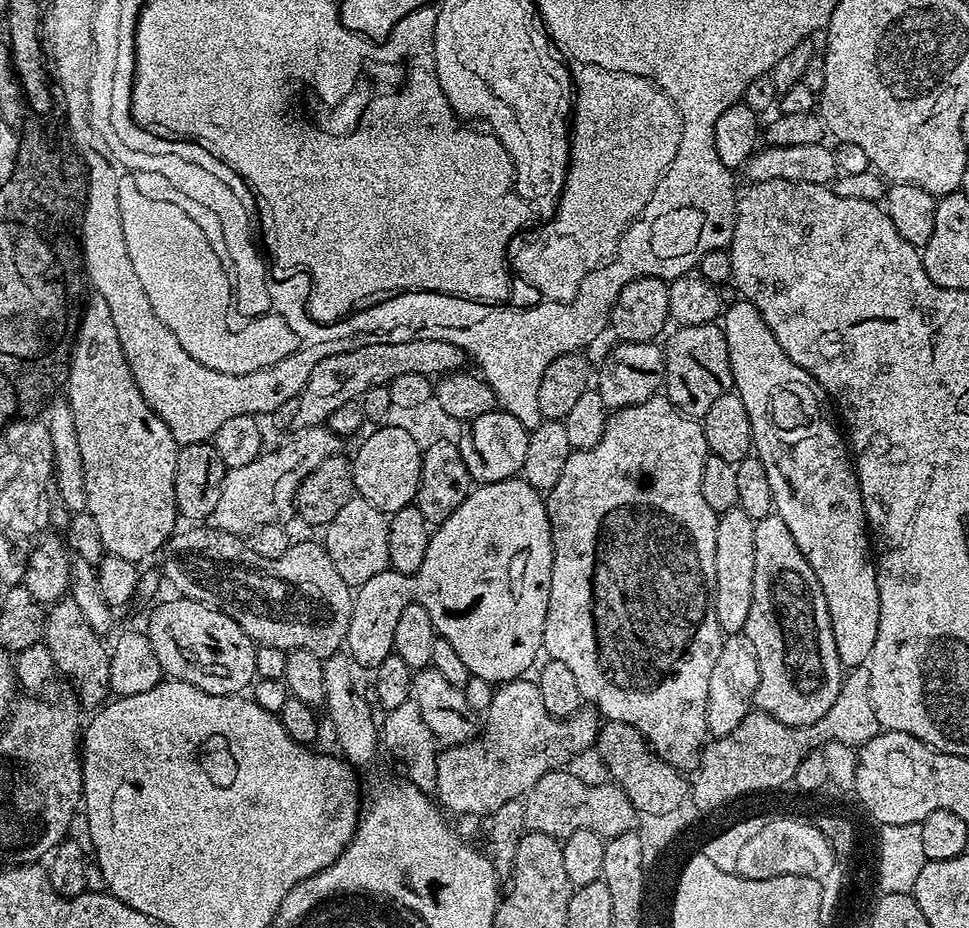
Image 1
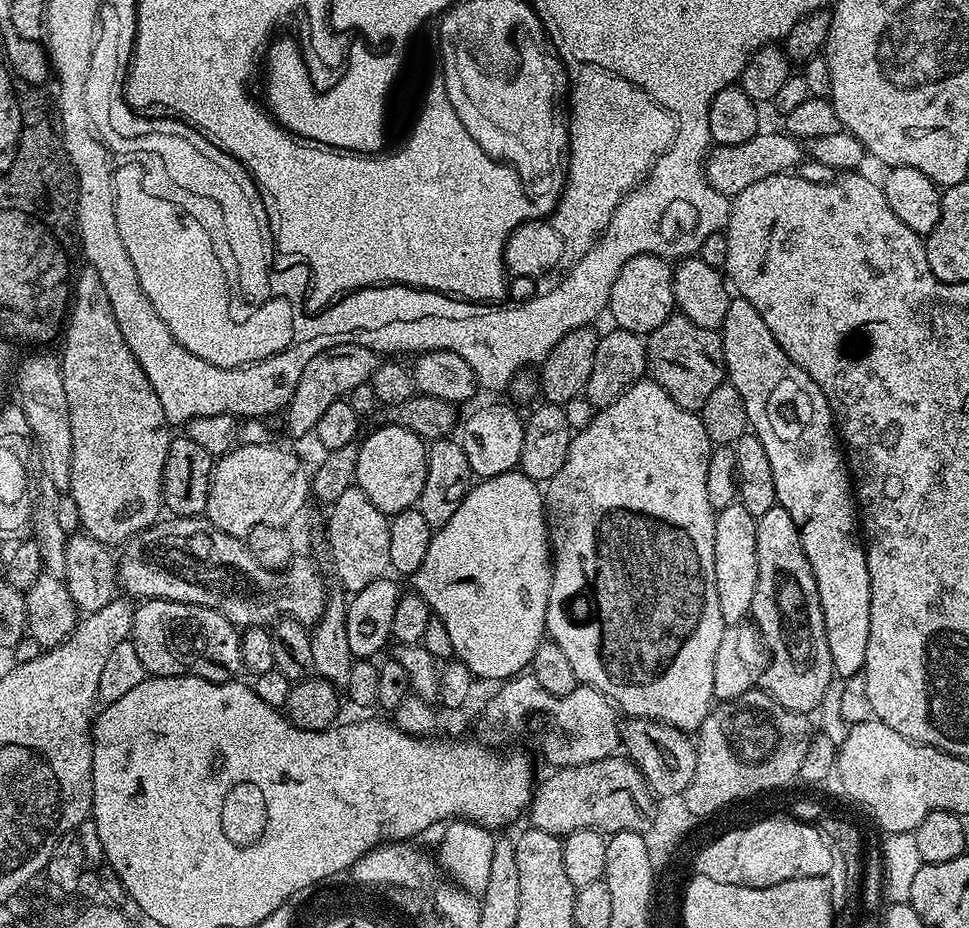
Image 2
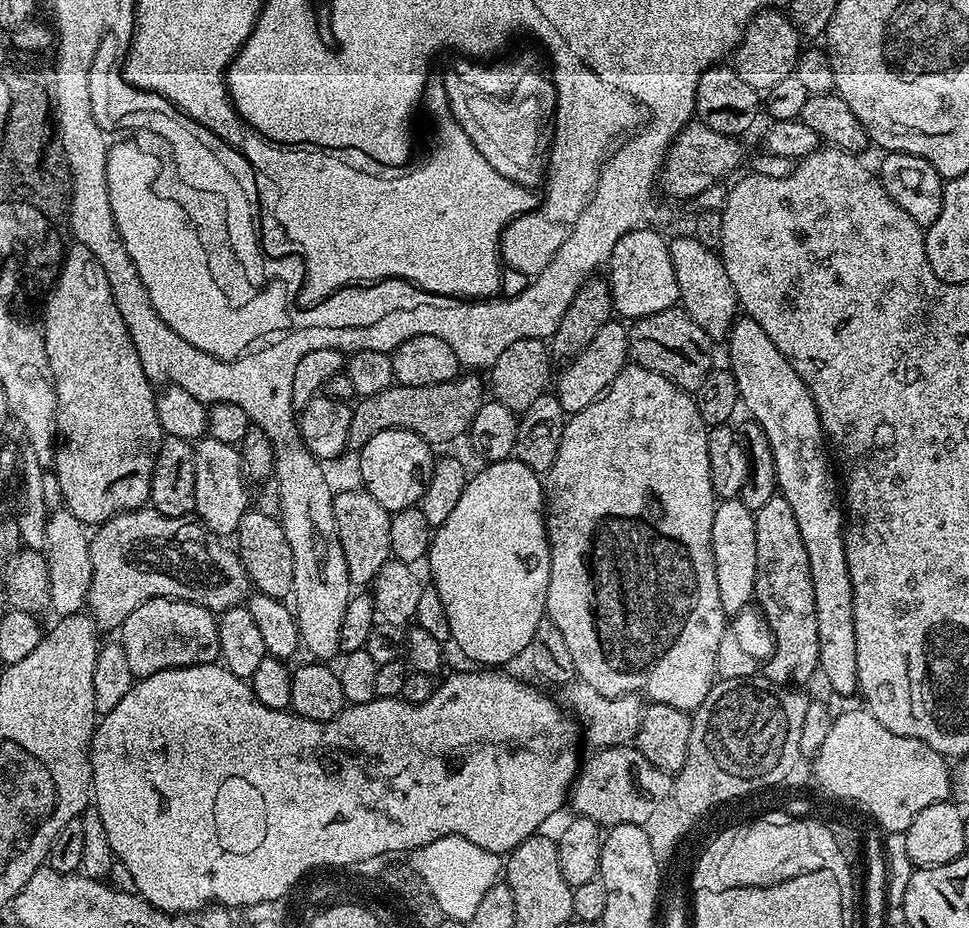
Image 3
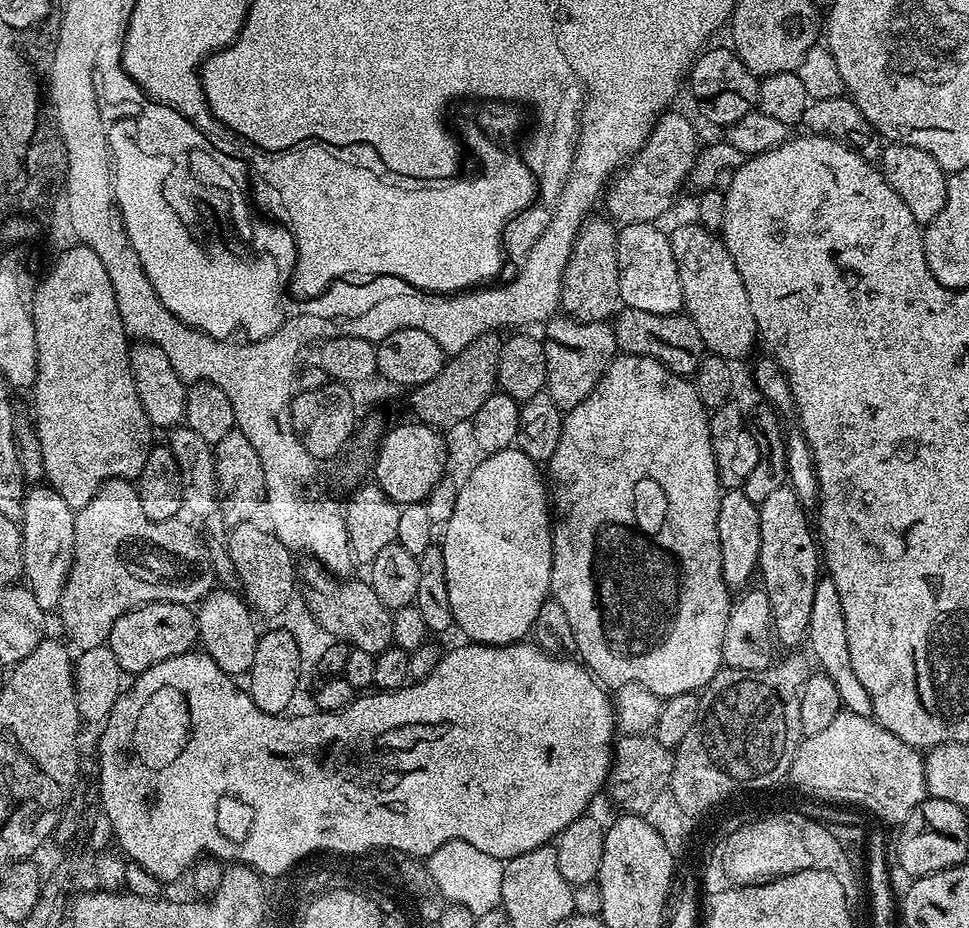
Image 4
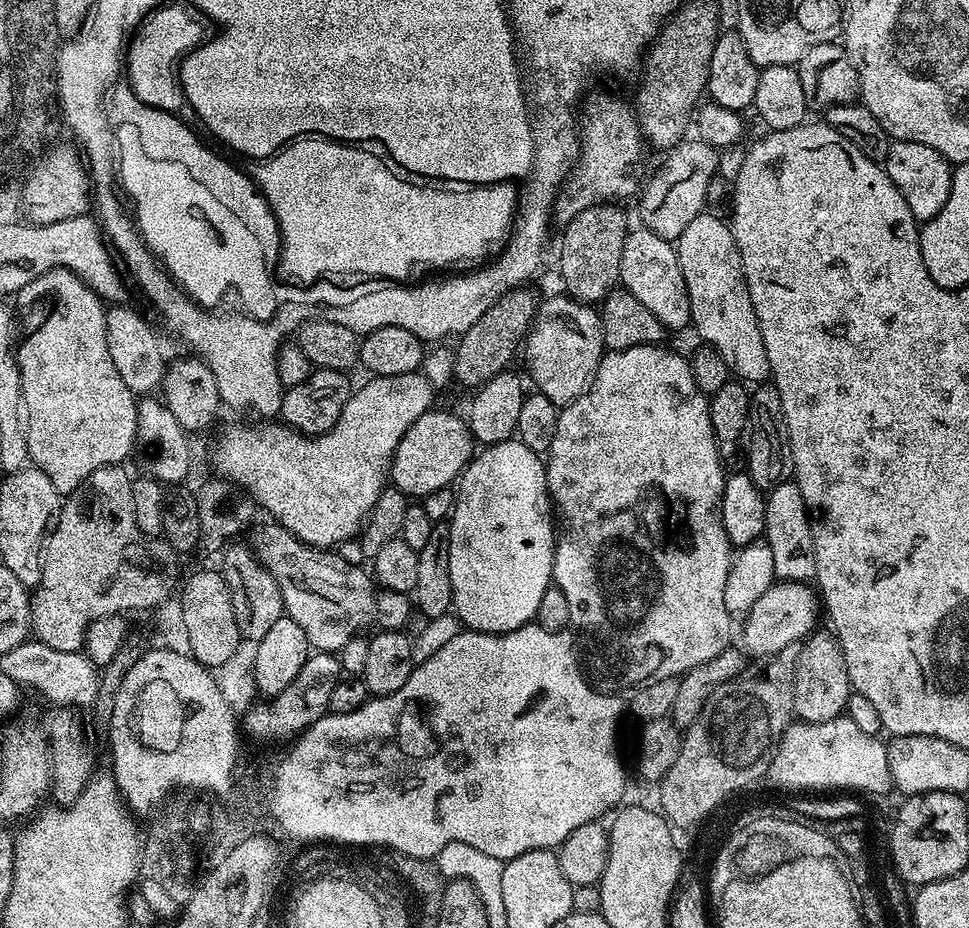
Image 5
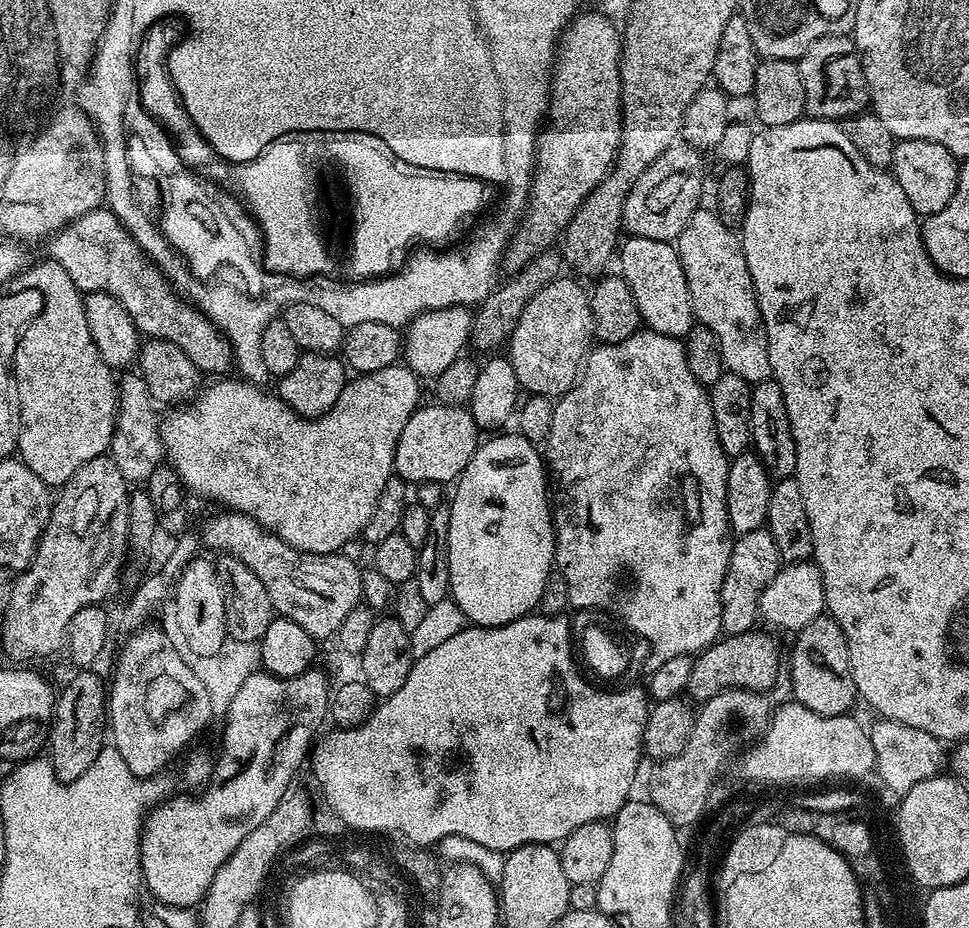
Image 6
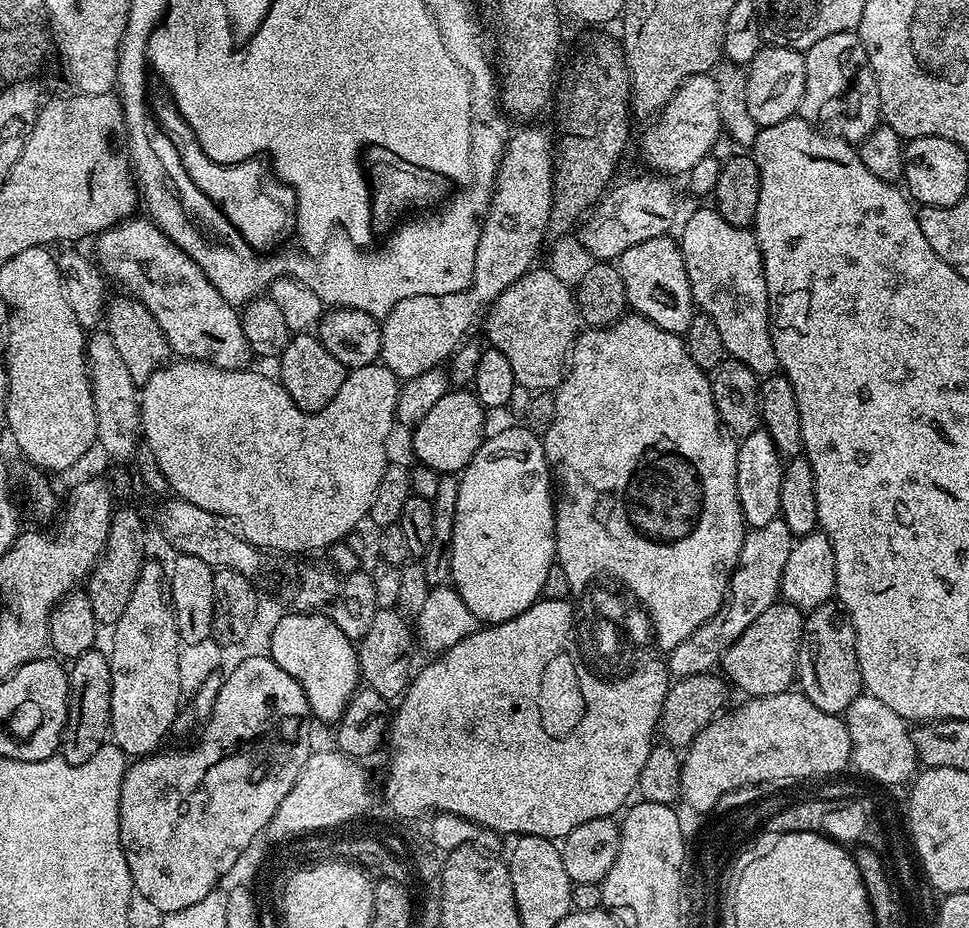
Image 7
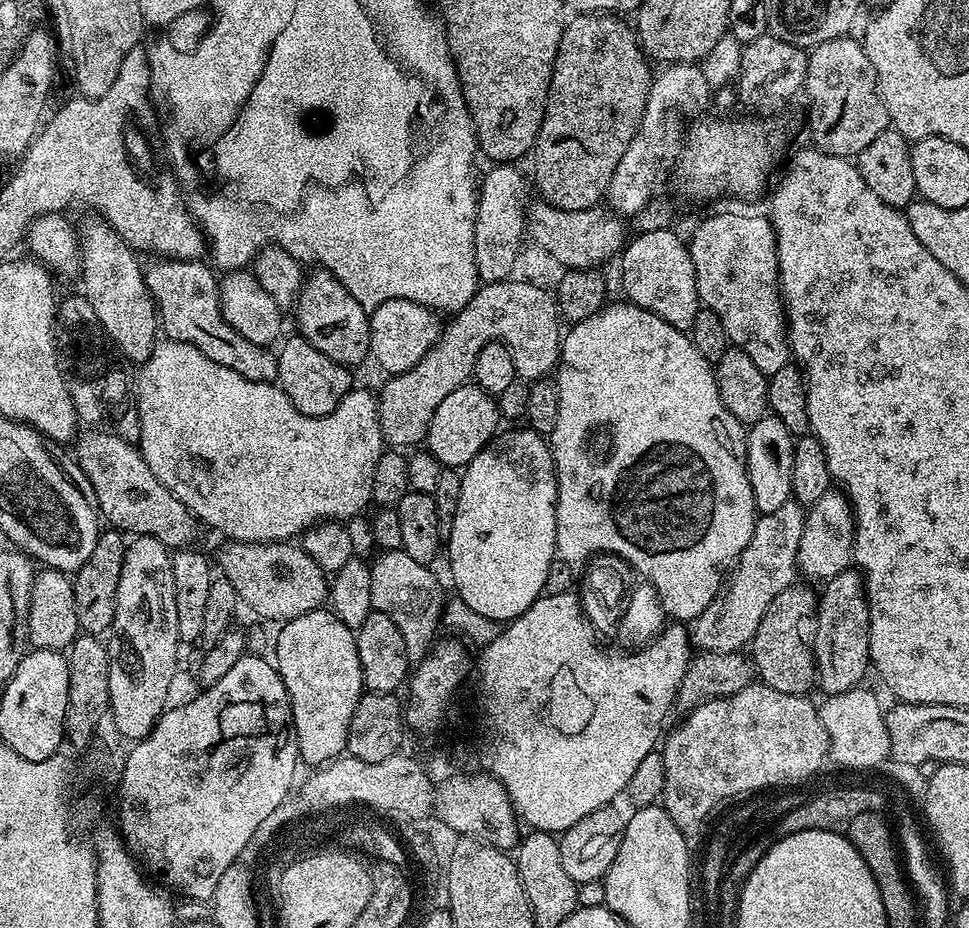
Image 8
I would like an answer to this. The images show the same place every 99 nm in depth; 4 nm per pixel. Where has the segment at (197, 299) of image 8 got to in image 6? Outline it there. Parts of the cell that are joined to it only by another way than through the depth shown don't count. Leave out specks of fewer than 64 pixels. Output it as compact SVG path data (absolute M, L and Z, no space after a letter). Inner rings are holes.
M107 206L95 208L82 218L56 233L47 241L47 255L70 274L74 286L81 293L108 292L126 306L126 314L136 323L145 337L169 340L178 346L194 362L202 374L224 374L234 364L231 342L223 331L208 319L195 303L176 300L168 280L159 272L148 253L142 251L138 242L120 224L120 219Z

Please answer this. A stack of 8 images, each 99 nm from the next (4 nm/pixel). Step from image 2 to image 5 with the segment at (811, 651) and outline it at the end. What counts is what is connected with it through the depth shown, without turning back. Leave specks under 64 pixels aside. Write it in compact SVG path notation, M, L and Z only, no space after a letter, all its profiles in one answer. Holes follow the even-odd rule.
M795 482L779 484L767 493L766 522L763 539L770 546L774 558L774 574L780 582L808 582L816 575L816 559L814 558L814 534L812 522L808 519L808 507L802 498L802 490L798 490Z

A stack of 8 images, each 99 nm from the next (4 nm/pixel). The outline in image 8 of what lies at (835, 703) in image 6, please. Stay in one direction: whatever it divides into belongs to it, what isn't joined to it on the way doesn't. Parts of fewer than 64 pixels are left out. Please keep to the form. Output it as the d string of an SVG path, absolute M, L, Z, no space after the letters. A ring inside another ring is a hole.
M849 570L838 574L833 580L823 585L816 606L816 629L812 635L812 662L816 665L815 683L824 691L825 697L837 696L843 692L849 692L857 687L864 676L864 671L869 671L868 659L868 631L870 630L870 612L868 610L868 598L864 595L864 582L856 570Z

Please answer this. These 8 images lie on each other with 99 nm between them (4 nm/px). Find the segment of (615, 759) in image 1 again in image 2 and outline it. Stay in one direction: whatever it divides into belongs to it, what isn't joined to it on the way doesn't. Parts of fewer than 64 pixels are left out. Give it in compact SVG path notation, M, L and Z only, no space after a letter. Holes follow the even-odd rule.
M634 716L621 723L620 742L627 759L635 764L657 797L678 797L690 786L696 765L696 745L689 733L669 724L664 724L661 720Z

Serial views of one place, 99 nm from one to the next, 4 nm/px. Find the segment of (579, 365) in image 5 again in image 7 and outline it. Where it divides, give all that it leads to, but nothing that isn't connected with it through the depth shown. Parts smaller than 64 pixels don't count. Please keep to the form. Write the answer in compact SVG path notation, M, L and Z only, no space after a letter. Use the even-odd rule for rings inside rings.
M533 267L498 295L483 324L487 343L506 354L517 385L525 384L532 394L559 388L568 371L572 347L581 333L575 329L572 297L563 285L544 275L540 267Z

